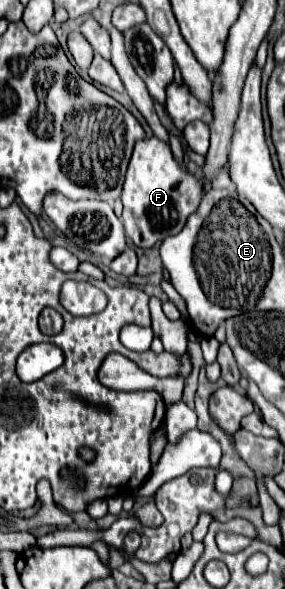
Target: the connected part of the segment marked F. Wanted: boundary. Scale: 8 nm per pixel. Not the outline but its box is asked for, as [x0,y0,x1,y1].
[121,137,203,249]

